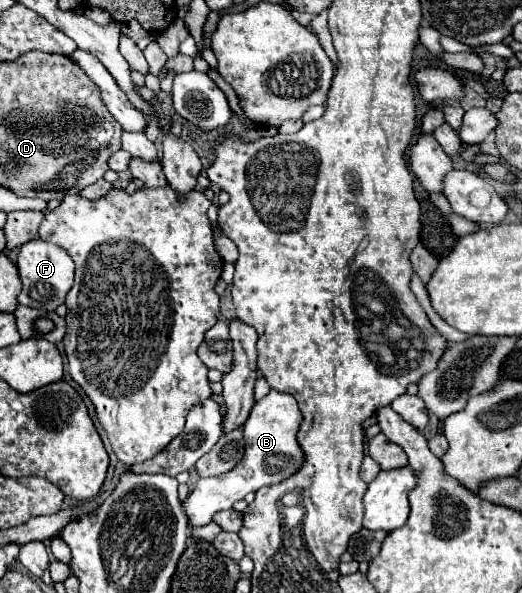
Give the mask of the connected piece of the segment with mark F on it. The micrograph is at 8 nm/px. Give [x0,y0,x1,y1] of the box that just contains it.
[17,239,75,311]

